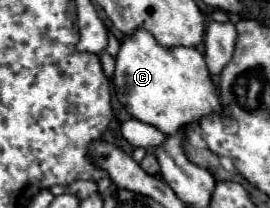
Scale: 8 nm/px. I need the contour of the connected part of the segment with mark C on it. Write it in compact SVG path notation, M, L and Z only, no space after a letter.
M138 27L120 43L114 69L114 91L126 111L144 123L162 129L164 135L176 133L184 125L222 109L218 89L214 87L204 55L194 47L160 47L152 33Z

